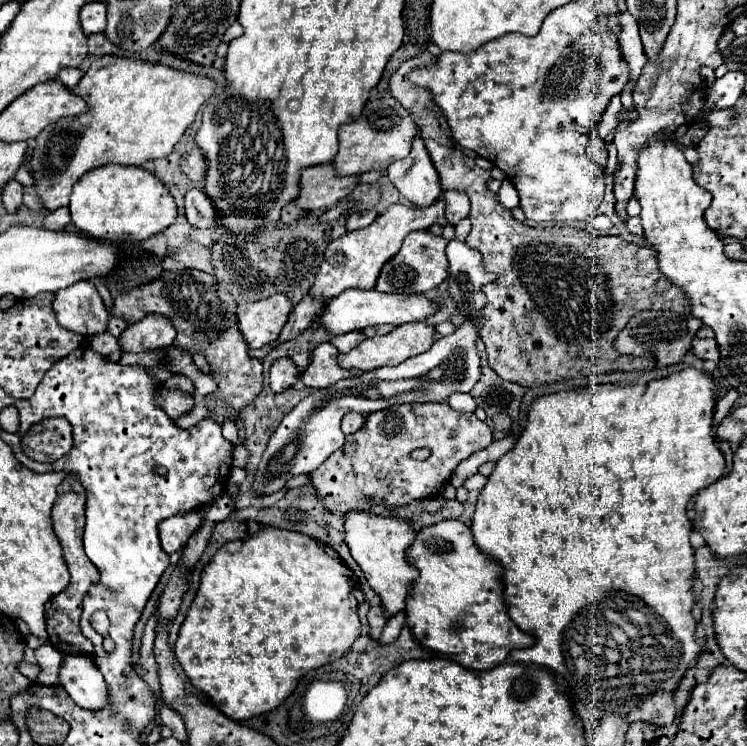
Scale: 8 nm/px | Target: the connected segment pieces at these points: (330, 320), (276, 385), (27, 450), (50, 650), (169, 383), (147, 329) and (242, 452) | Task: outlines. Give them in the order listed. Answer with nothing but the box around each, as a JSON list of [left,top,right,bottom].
[[320,288,436,334],[270,358,296,392],[22,417,72,462],[34,644,62,686],[164,374,194,394],[120,314,176,352],[232,444,250,466]]

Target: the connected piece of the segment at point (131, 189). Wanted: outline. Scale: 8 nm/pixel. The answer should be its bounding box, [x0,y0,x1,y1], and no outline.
[70,164,178,242]

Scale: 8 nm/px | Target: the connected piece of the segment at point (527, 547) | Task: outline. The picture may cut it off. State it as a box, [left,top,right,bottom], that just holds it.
[472,366,724,726]

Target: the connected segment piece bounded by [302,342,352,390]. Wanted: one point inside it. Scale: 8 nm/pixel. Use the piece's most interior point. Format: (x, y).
(323, 370)

